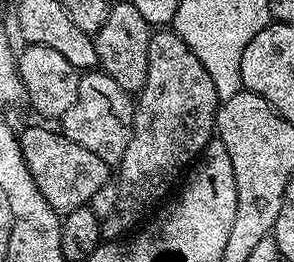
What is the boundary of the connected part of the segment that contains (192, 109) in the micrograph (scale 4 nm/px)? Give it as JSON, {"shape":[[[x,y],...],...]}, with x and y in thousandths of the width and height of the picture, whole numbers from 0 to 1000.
{"shape":[[[520,115],[503,191],[497,324],[473,347],[469,374],[459,382],[442,553],[429,553],[429,584],[401,630],[401,653],[408,653],[401,782],[388,813],[374,813],[374,828],[361,828],[340,859],[340,889],[357,916],[395,920],[432,901],[466,863],[459,851],[486,828],[490,802],[524,786],[582,721],[585,695],[612,668],[612,649],[653,603],[656,618],[690,580],[714,534],[728,527],[738,405],[728,309],[714,309],[714,279],[701,279],[687,233],[673,233],[673,218],[646,202],[646,172],[633,172],[633,156],[619,156],[619,141],[605,141],[595,115]]]}

